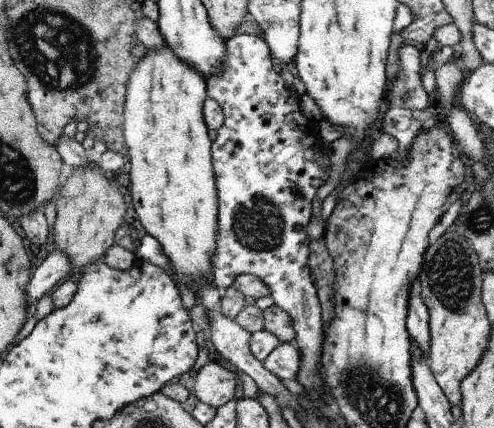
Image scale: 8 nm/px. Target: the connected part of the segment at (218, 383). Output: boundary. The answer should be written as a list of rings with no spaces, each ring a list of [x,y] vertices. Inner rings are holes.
[[[206,362],[196,370],[189,387],[194,390],[199,402],[217,408],[237,397],[237,380],[235,373],[225,368],[222,363]]]

